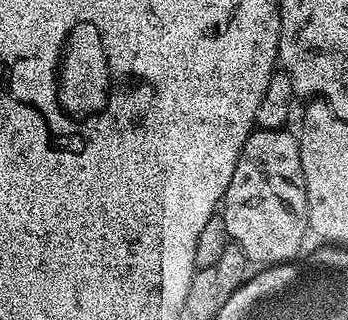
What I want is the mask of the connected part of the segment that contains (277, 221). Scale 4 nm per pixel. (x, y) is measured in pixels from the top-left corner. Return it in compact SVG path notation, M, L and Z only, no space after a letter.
M256 128L245 139L245 147L239 149L237 167L233 167L233 179L229 179L229 187L223 196L221 214L225 221L228 238L241 251L245 251L248 262L256 266L266 267L279 262L294 262L299 253L299 244L303 241L303 233L308 232L306 215L306 187L301 171L301 153L299 138L290 128L261 129Z

